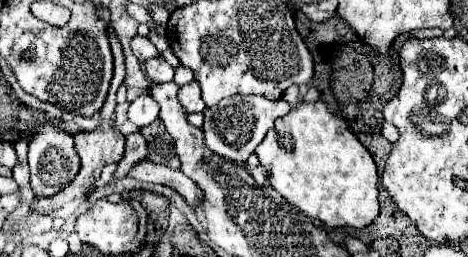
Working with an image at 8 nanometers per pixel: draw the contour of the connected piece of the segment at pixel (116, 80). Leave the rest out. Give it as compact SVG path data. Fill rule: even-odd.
M112 24L108 26L108 36L110 36L110 46L112 46L112 54L114 54L114 76L112 76L112 82L110 82L110 90L108 90L108 98L106 98L106 104L100 108L100 126L88 134L76 134L76 150L78 150L78 156L82 160L82 168L80 172L76 174L76 178L72 180L70 186L66 186L62 192L54 194L54 196L48 196L48 198L34 198L32 200L32 210L40 212L40 214L48 214L60 206L64 206L66 202L74 200L74 198L80 198L80 196L86 196L88 188L98 180L100 176L100 170L106 166L106 164L118 164L122 154L124 154L124 136L118 132L118 128L114 126L114 108L116 108L116 92L120 88L120 84L124 82L124 54L122 54L122 44L112 28Z

